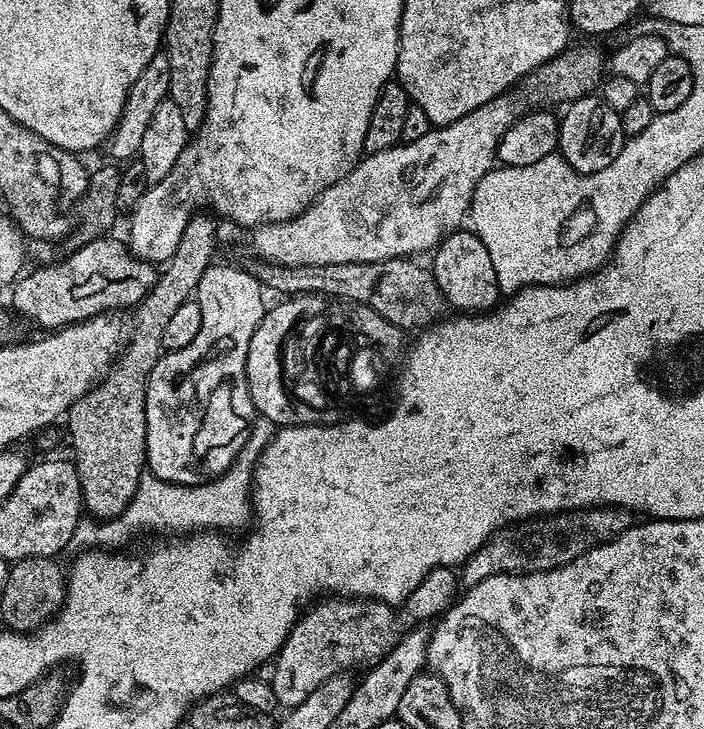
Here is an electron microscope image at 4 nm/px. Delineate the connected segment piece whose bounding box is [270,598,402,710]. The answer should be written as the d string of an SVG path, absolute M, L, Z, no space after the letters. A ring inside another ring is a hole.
M359 598L328 599L332 600L317 608L309 607L301 615L274 657L270 683L281 709L287 710L306 702L326 678L341 675L351 664L368 666L382 659L402 635L400 616L396 613L399 611L391 604Z

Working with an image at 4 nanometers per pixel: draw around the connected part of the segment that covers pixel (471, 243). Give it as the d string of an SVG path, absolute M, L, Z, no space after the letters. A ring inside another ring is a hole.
M452 232L441 244L436 245L430 259L432 276L436 279L445 301L451 307L453 304L457 313L483 314L497 307L502 293L494 274L494 262L490 262L490 253L486 251L486 246L482 246L482 238L478 238L475 232Z

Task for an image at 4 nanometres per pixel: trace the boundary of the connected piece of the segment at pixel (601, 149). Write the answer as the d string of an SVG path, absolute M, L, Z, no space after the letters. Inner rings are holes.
M589 94L581 100L574 100L563 112L558 120L558 152L566 162L570 162L573 170L585 176L594 176L606 166L610 166L614 158L618 158L626 139L620 113L611 109L599 95Z

